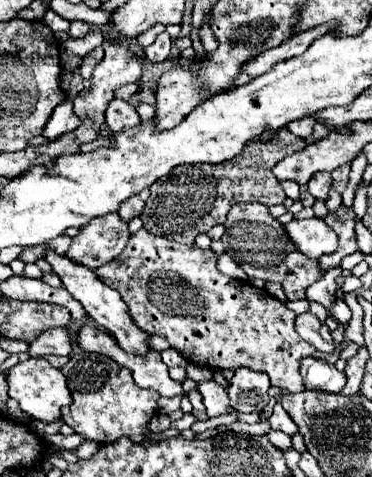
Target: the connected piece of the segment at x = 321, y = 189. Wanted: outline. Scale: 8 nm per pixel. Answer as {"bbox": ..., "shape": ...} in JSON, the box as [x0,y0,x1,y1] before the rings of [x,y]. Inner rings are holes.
{"bbox":[307,172,333,200],"shape":[[[317,172],[311,182],[307,184],[309,192],[313,194],[313,198],[319,198],[319,200],[327,200],[327,194],[329,194],[329,186],[331,186],[333,178],[329,172]]]}

